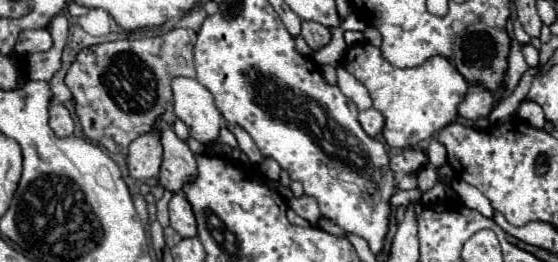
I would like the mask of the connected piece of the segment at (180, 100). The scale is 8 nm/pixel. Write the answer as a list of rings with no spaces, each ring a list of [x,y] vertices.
[[[175,78],[171,88],[175,114],[187,124],[191,138],[205,146],[217,142],[221,112],[217,110],[211,92],[195,78]]]

